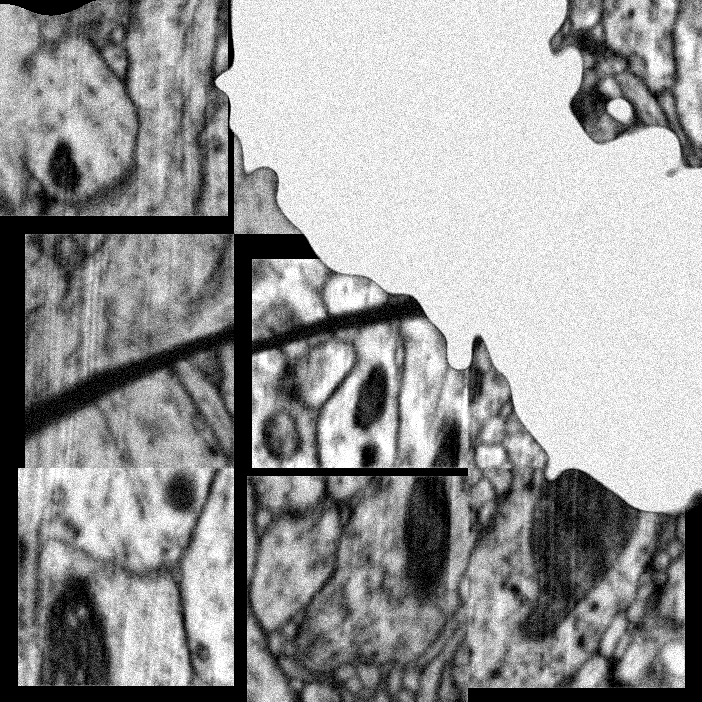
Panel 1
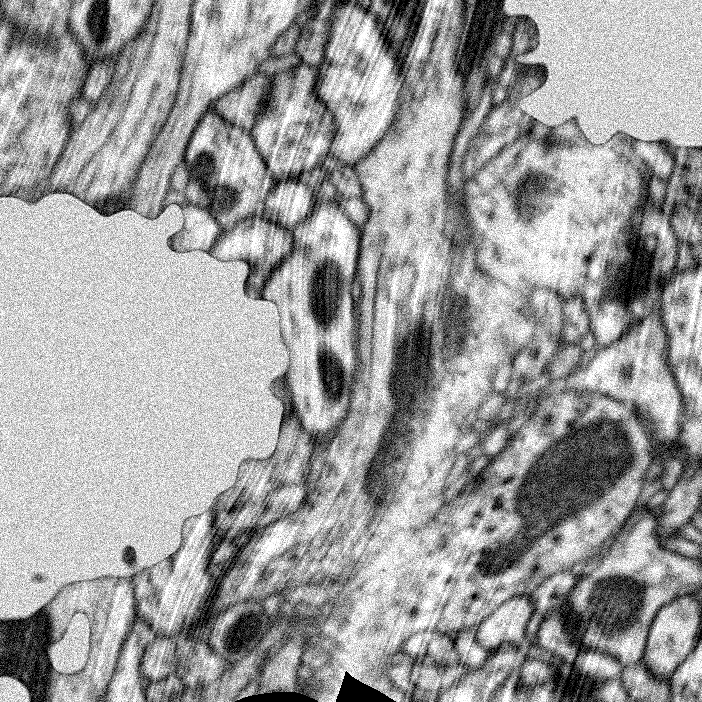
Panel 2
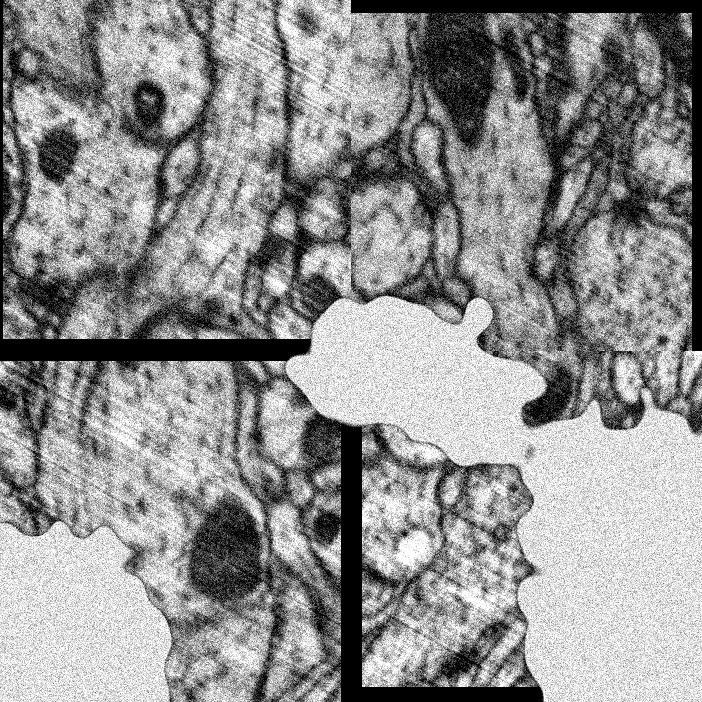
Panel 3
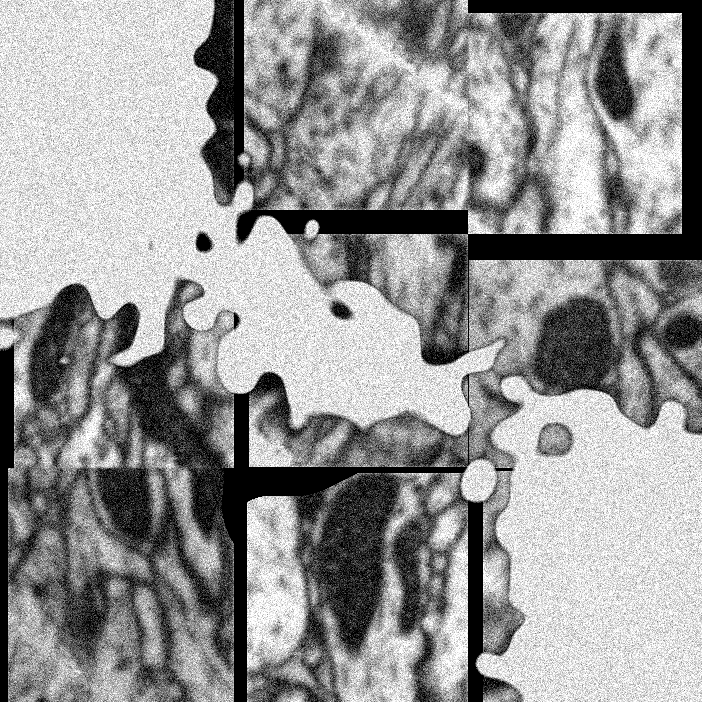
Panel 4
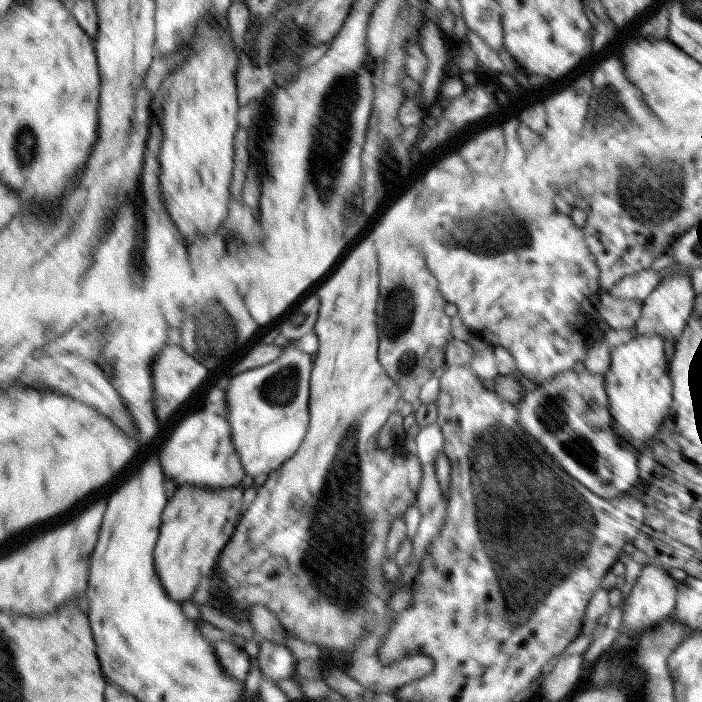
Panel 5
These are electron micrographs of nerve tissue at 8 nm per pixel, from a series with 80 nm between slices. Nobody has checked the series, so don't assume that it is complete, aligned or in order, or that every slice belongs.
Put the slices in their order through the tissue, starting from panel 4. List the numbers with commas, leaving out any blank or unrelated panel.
4, 3, 2, 1, 5

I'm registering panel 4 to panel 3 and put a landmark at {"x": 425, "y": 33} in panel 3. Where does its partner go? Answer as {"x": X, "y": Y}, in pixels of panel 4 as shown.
{"x": 321, "y": 552}

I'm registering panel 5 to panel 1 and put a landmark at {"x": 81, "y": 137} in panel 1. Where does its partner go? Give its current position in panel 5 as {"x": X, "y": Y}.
{"x": 47, "y": 92}

